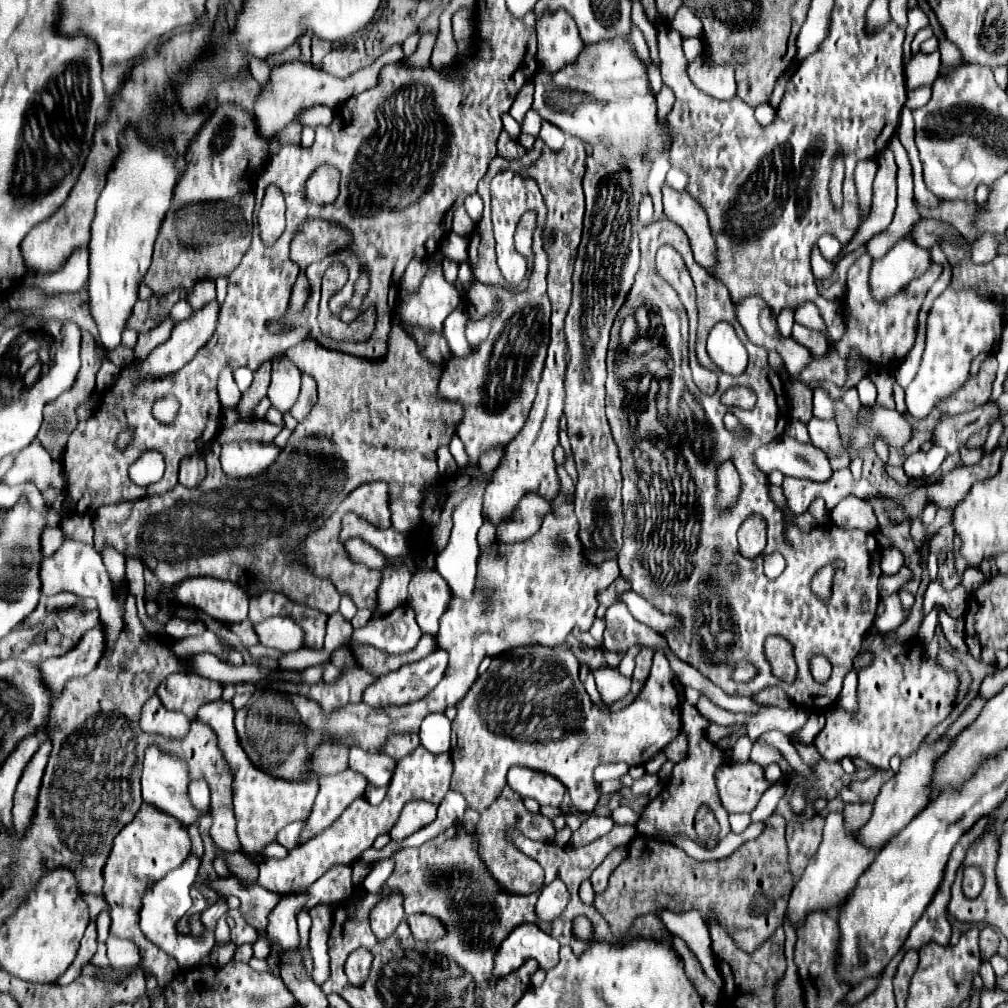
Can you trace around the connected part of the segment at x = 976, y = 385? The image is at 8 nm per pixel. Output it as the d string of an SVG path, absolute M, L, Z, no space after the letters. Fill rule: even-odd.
M988 355L978 373L974 377L970 377L956 393L948 395L946 399L942 399L936 407L944 413L944 415L956 415L956 413L964 413L970 411L978 405L984 405L984 401L990 399L990 391L992 391L992 383L996 379L996 357Z

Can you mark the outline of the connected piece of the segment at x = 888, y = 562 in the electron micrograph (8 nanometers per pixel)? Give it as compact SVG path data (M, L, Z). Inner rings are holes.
M892 546L882 550L880 568L882 574L896 574L904 564L904 557L898 548Z

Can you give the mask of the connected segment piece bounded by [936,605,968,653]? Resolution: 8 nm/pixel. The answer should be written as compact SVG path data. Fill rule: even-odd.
M936 605L938 611L940 611L940 625L942 625L942 631L946 635L946 641L958 651L958 653L968 653L968 647L964 643L966 639L966 633L964 633L964 621L962 619L954 619L950 617L941 605Z

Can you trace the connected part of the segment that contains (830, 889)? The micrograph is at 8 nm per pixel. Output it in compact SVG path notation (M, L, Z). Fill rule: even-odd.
M830 813L826 817L822 843L820 843L816 855L810 859L802 879L792 889L790 903L788 903L788 919L794 925L798 925L800 919L804 919L804 915L808 911L828 911L828 909L832 909L832 905L836 905L840 899L844 899L844 897L848 897L848 893L852 893L860 875L872 865L874 859L876 859L876 851L864 847L858 841L856 831L846 829L844 815L842 813Z

